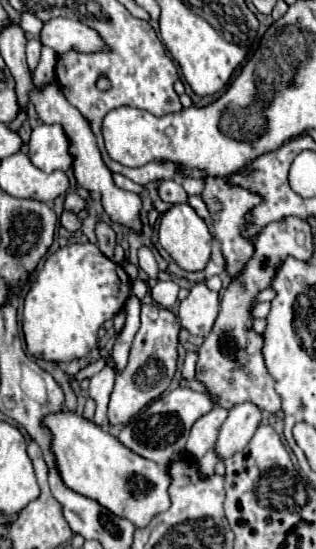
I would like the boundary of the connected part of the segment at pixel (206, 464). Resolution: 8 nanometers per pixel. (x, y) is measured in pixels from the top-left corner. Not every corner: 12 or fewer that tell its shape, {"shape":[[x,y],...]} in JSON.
{"shape":[[210,451],[202,461],[202,475],[212,475],[218,463],[216,451]]}

